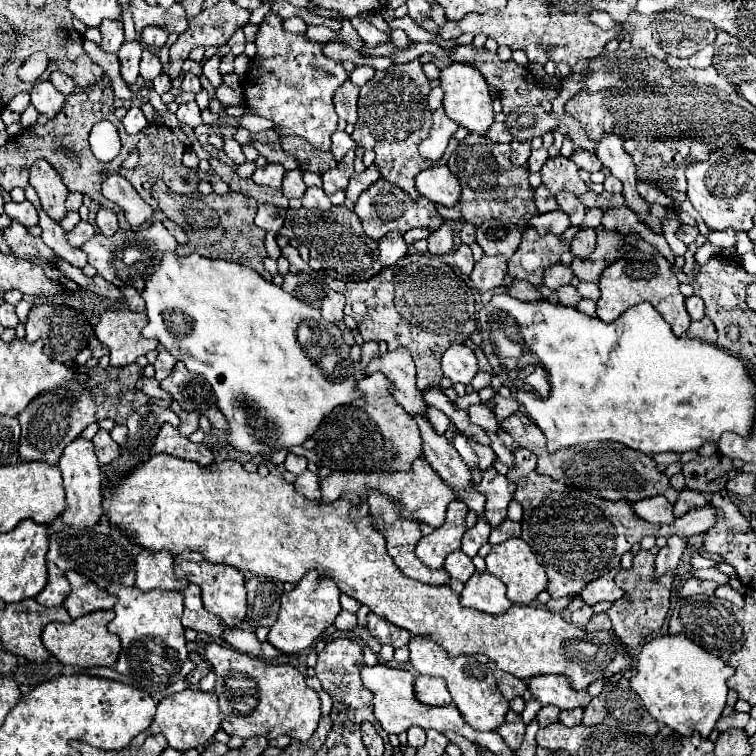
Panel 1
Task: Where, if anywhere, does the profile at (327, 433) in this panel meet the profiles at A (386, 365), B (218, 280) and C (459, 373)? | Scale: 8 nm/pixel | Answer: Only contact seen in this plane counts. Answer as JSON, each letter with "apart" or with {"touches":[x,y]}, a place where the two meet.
{"A":{"touches":[391,393]},"B":{"touches":[340,405]},"C":"apart"}

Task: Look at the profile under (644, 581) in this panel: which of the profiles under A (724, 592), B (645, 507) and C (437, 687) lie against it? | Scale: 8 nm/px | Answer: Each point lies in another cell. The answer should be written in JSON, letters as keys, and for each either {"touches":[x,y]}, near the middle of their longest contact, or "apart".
{"A":"apart","B":"apart","C":"apart"}

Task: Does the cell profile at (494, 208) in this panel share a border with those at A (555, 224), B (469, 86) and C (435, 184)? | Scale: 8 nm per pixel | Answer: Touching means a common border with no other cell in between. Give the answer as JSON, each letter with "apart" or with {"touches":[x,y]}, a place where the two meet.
{"A":{"touches":[533,217]},"B":{"touches":[477,134]},"C":{"touches":[456,180]}}

